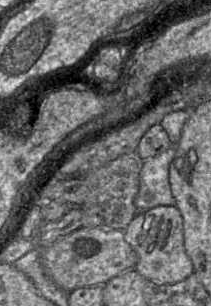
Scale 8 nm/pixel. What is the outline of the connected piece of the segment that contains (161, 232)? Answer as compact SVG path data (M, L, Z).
M157 206L138 213L124 231L125 240L137 254L135 270L156 284L175 284L194 273L191 259L184 248L184 227L176 206Z

